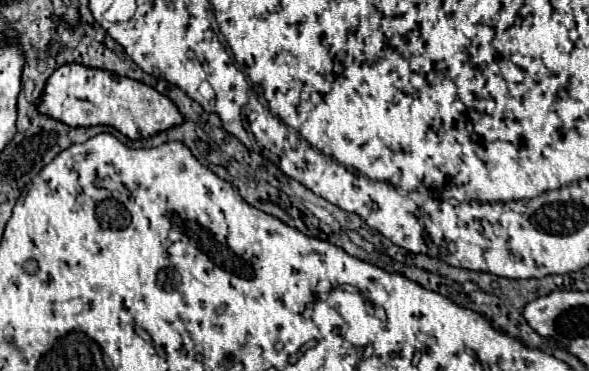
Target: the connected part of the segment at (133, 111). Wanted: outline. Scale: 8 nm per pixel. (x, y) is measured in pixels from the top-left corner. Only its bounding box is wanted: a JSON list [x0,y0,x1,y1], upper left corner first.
[37,62,183,140]

